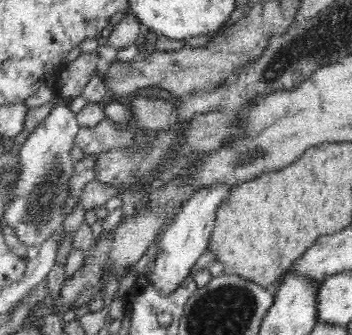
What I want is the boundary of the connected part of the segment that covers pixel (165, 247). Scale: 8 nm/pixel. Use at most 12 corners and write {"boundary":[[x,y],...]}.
{"boundary":[[214,184],[166,226],[148,275],[164,296],[197,265],[231,188]]}

